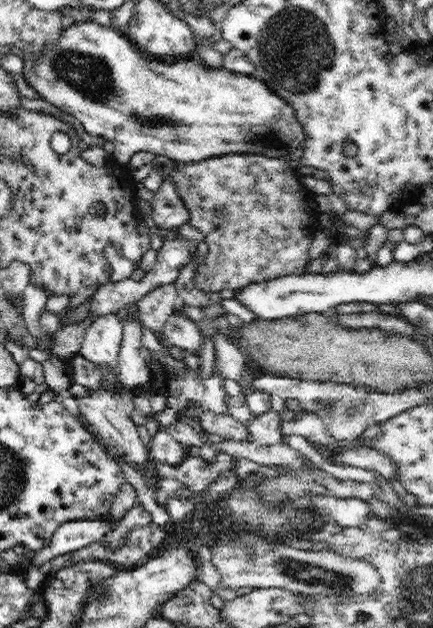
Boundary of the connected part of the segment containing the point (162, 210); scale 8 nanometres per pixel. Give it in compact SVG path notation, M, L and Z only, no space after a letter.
M163 180L151 201L151 217L160 229L170 230L189 223L191 214L179 192L169 180Z

